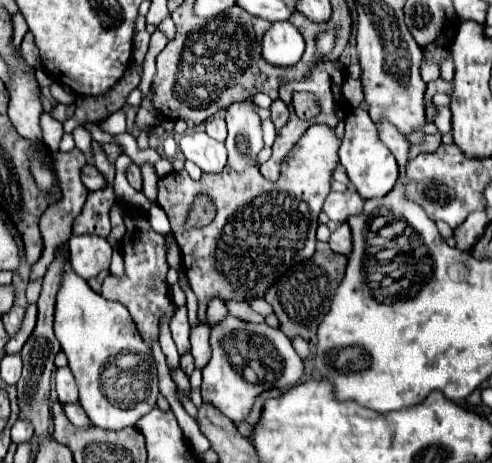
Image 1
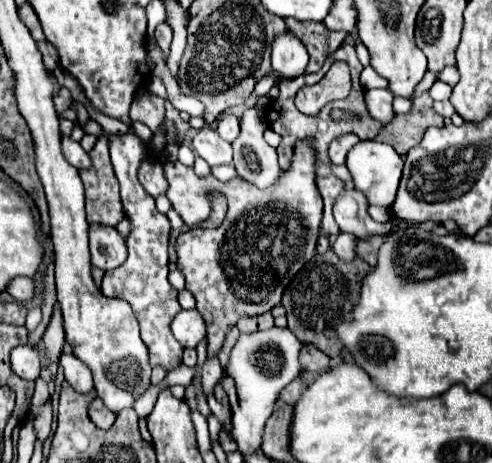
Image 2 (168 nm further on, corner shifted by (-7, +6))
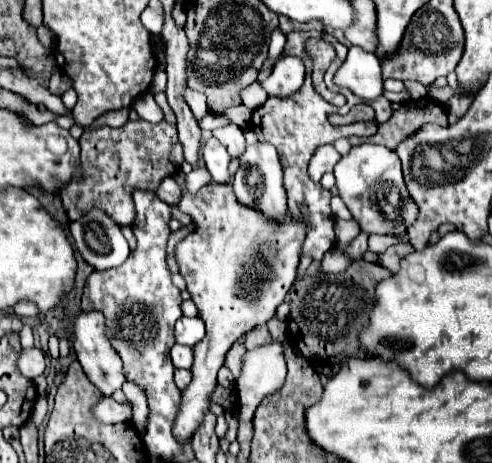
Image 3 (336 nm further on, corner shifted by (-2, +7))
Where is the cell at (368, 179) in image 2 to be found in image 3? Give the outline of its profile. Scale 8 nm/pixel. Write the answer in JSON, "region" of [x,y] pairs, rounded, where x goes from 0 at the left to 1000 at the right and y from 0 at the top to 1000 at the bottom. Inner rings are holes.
{"region":[[[730,311],[709,324],[685,354],[681,354],[681,384],[685,410],[705,449],[713,454],[717,471],[730,479],[734,497],[746,505],[819,505],[827,497],[831,475],[843,467],[843,441],[835,441],[831,458],[819,462],[819,441],[811,423],[791,419],[827,419],[815,376],[815,346],[811,337],[778,315],[766,311]],[[746,419],[762,419],[746,428]],[[827,467],[827,475],[823,475]]]}

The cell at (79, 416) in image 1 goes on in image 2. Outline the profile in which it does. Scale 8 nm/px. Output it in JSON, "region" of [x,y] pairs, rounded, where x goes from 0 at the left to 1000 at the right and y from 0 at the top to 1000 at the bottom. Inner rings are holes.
{"region":[[[199,862],[187,866],[179,892],[183,892],[183,905],[191,909],[191,918],[203,927],[224,927],[236,909],[236,892],[228,892],[224,883],[211,883],[211,870],[203,870]]]}

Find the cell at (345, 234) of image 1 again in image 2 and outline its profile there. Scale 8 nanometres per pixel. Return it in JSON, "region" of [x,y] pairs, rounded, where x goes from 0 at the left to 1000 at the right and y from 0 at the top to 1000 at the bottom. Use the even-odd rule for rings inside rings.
{"region":[[[752,512],[744,521],[728,521],[728,533],[724,533],[728,555],[740,559],[744,568],[760,572],[764,568],[764,555],[768,555],[768,538],[772,538],[776,525],[780,525],[776,512]]]}

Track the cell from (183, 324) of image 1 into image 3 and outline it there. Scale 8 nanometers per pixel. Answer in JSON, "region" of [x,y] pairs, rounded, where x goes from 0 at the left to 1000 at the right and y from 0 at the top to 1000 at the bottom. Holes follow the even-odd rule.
{"region":[[[368,683],[368,691],[356,700],[356,734],[376,747],[396,747],[417,730],[417,700],[409,687],[380,687]]]}

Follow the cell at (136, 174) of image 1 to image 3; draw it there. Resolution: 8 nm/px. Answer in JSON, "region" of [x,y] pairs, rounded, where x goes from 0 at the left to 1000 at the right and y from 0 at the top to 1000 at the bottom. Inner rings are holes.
{"region":[[[331,384],[327,397],[323,397],[323,406],[315,410],[315,419],[319,419],[331,436],[339,436],[339,441],[360,441],[360,436],[364,436],[364,423],[368,423],[364,402],[356,397],[352,384]]]}

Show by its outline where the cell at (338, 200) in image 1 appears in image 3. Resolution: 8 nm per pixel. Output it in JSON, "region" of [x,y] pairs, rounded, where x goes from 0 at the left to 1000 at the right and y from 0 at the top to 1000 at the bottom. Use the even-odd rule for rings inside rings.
{"region":[[[734,501],[713,527],[709,527],[709,536],[705,536],[705,544],[722,557],[722,562],[730,562],[730,553],[746,540],[746,510],[750,505],[742,505],[742,501]]]}

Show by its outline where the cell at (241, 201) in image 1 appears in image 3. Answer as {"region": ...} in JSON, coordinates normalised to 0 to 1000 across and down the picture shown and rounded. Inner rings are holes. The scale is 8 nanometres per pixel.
{"region":[[[364,367],[352,376],[352,384],[360,389],[360,397],[368,402],[368,432],[360,436],[360,449],[368,458],[376,458],[380,467],[388,467],[388,475],[396,479],[400,497],[392,505],[384,505],[380,514],[372,514],[360,536],[356,536],[356,557],[364,570],[364,592],[372,596],[380,626],[388,635],[388,648],[396,652],[400,670],[404,670],[404,687],[417,695],[421,704],[421,721],[417,730],[396,743],[392,760],[396,760],[396,782],[392,782],[392,821],[388,829],[372,842],[368,860],[368,890],[356,907],[356,942],[360,950],[376,955],[392,942],[396,924],[404,920],[404,911],[413,907],[413,894],[425,877],[425,855],[441,829],[441,803],[453,790],[457,765],[470,752],[470,743],[478,734],[486,734],[498,717],[506,717],[518,704],[539,700],[543,691],[551,691],[559,683],[563,661],[579,648],[591,613],[604,600],[604,575],[608,575],[608,557],[612,557],[612,536],[616,536],[616,518],[624,505],[624,484],[616,479],[620,471],[600,471],[591,462],[583,462],[579,475],[563,479],[555,471],[547,471],[543,462],[526,458],[522,449],[498,445],[482,432],[470,397],[421,397],[413,402],[404,415],[388,419],[376,406],[376,371]]]}

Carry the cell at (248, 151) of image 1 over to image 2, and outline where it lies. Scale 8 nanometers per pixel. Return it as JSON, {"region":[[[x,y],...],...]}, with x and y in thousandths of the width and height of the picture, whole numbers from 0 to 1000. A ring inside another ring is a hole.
{"region":[[[520,231],[500,235],[488,253],[488,274],[488,296],[472,309],[484,382],[524,400],[528,408],[541,408],[561,395],[573,365],[565,356],[561,322],[549,317],[533,296],[541,279],[533,244]]]}

